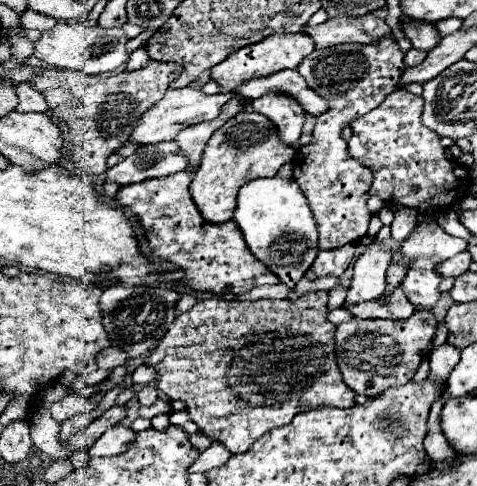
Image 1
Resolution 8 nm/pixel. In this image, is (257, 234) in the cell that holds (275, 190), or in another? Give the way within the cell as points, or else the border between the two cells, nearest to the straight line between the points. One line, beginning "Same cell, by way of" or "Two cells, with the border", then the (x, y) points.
Same cell, by way of (275, 212)

